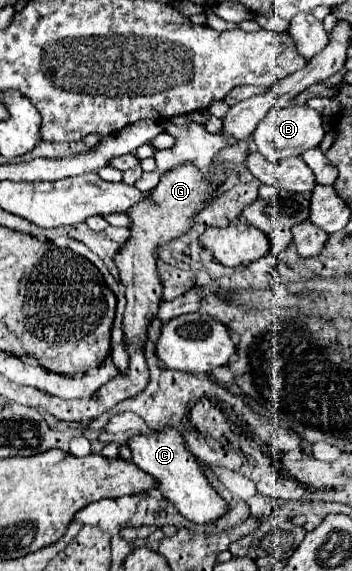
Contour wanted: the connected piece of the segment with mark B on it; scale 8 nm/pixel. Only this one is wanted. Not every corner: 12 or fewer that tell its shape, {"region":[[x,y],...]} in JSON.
{"region":[[308,105],[272,109],[254,129],[268,161],[300,157],[324,139]]}

